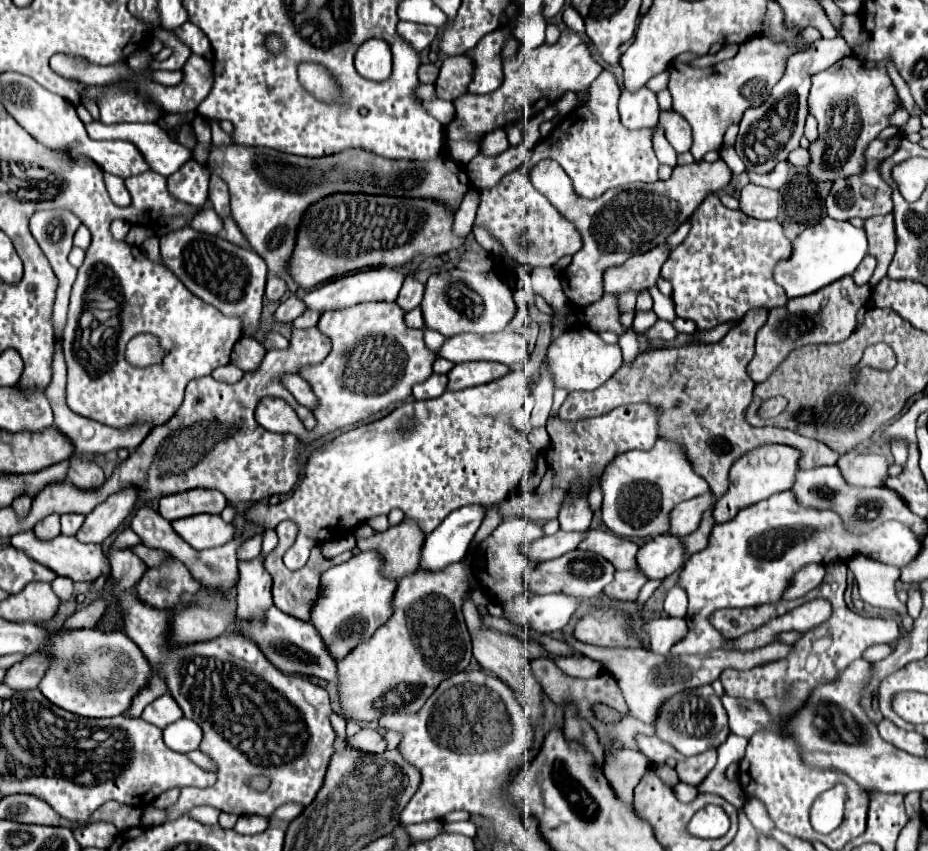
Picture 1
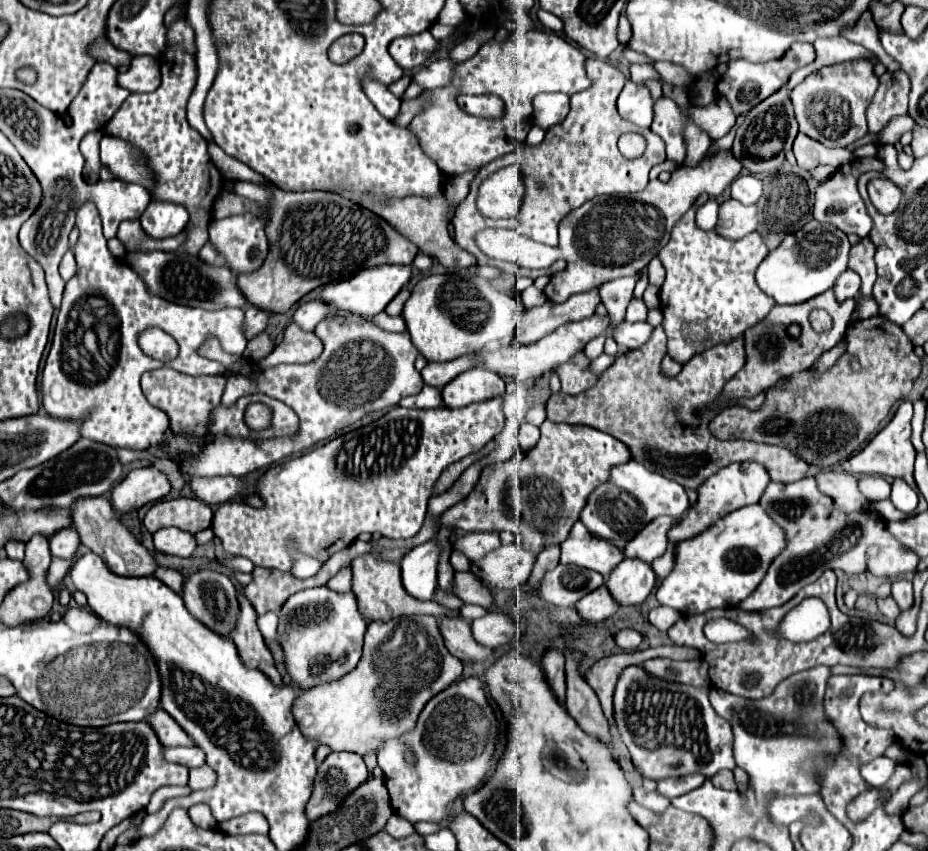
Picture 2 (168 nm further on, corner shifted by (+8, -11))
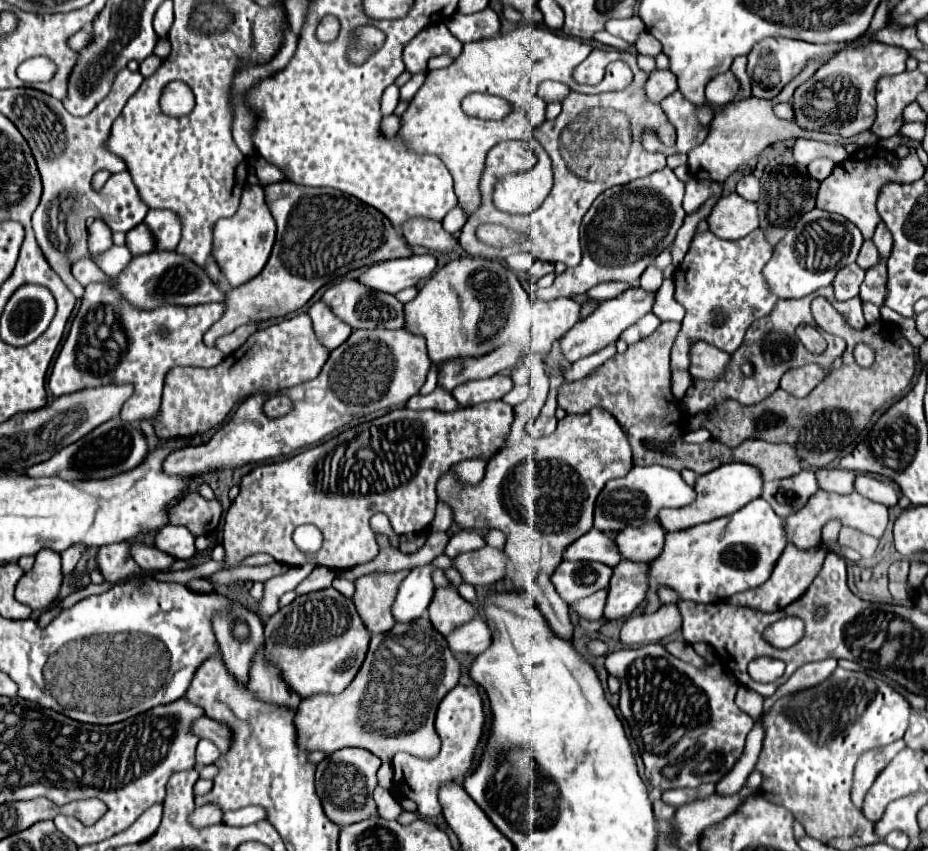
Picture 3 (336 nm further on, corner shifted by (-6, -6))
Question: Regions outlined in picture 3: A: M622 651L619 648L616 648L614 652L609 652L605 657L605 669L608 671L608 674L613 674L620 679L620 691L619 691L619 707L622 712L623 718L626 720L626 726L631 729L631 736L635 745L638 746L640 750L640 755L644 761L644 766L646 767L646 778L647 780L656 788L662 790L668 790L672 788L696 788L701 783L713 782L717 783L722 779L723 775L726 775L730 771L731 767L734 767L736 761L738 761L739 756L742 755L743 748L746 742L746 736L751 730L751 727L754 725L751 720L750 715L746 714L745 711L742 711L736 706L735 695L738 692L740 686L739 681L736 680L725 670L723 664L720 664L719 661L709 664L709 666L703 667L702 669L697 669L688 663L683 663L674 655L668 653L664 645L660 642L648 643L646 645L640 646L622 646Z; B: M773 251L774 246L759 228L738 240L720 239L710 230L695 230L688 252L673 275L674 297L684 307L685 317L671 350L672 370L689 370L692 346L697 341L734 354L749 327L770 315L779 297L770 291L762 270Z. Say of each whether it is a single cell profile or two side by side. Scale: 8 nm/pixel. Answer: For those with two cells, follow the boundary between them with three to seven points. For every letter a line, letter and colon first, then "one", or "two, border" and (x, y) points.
A: one
B: one

